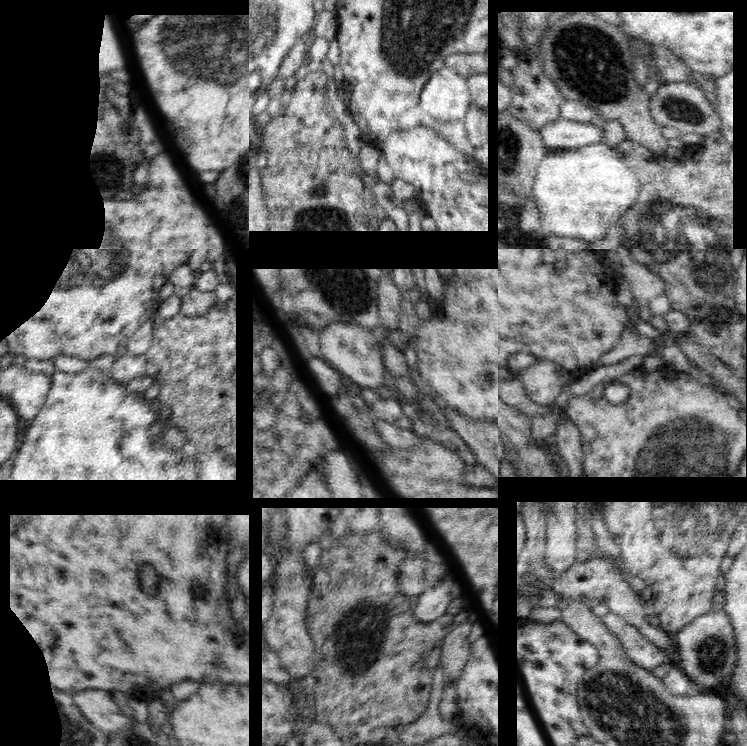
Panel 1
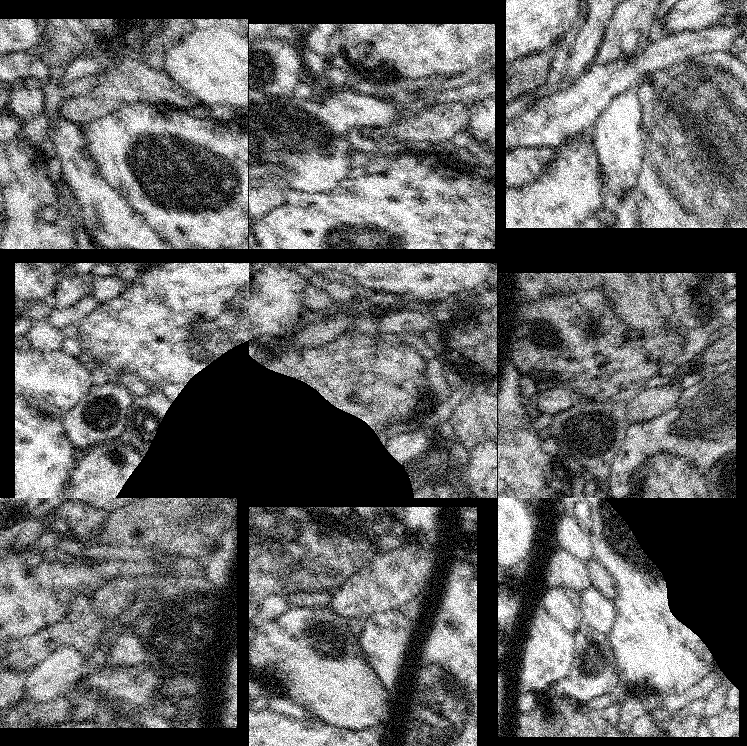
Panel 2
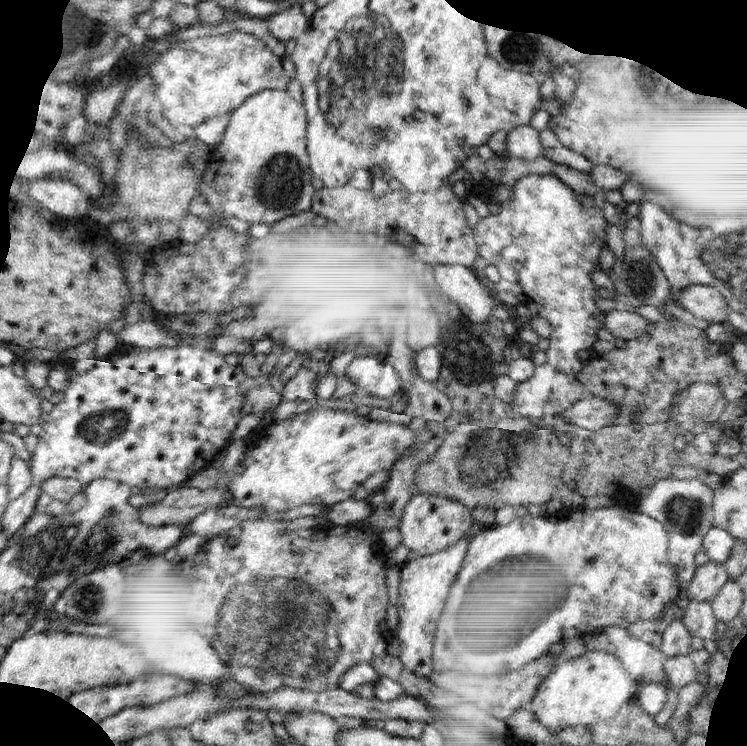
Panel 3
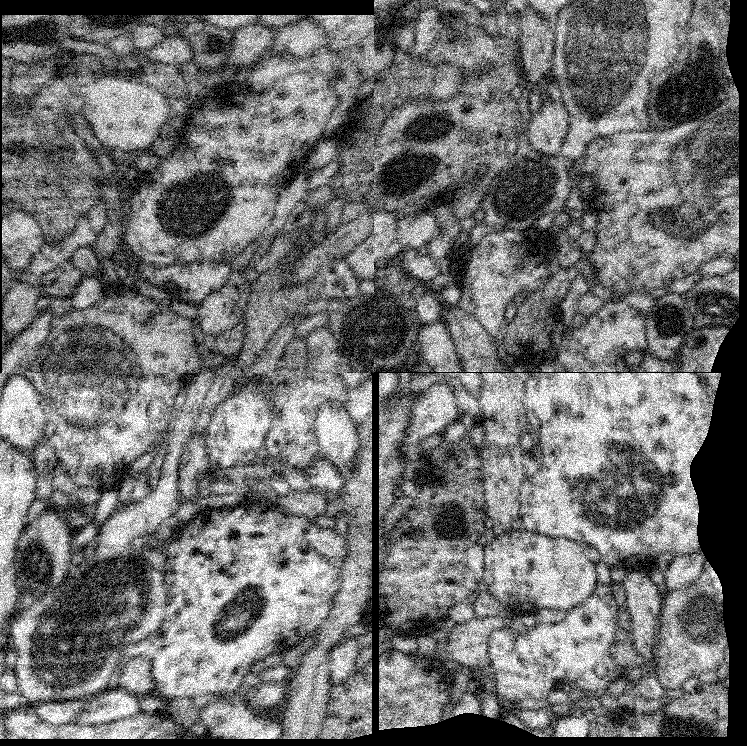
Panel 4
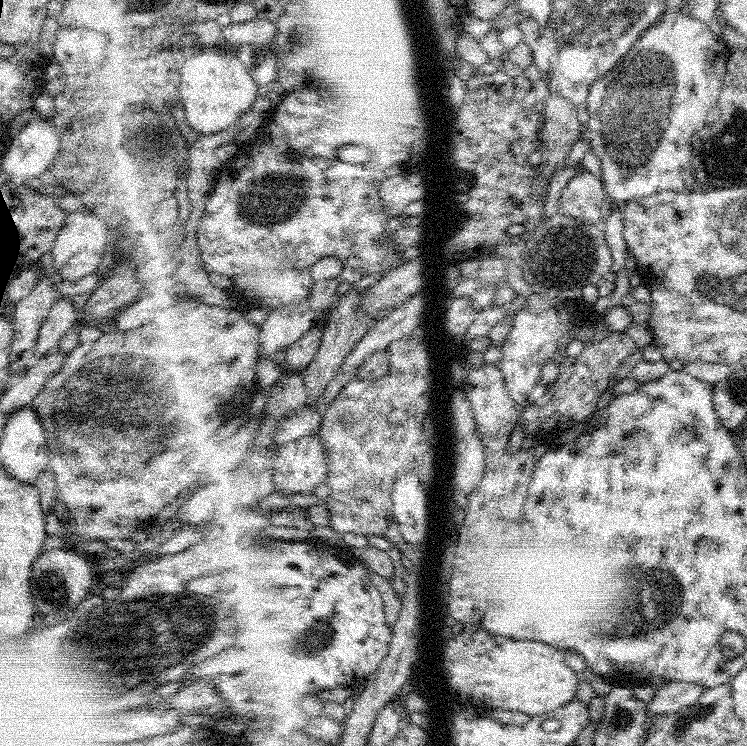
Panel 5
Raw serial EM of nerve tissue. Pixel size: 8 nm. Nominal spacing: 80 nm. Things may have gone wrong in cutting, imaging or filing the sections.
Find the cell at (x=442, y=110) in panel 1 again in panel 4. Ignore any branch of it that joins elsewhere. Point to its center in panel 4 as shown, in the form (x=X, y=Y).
(x=300, y=39)

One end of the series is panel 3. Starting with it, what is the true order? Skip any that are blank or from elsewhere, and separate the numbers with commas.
3, 2, 4, 5, 1

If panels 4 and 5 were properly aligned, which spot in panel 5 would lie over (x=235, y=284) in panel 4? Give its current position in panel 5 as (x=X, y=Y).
(x=319, y=286)

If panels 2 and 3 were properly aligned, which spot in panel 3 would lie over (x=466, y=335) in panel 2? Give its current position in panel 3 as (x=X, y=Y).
(x=168, y=298)

